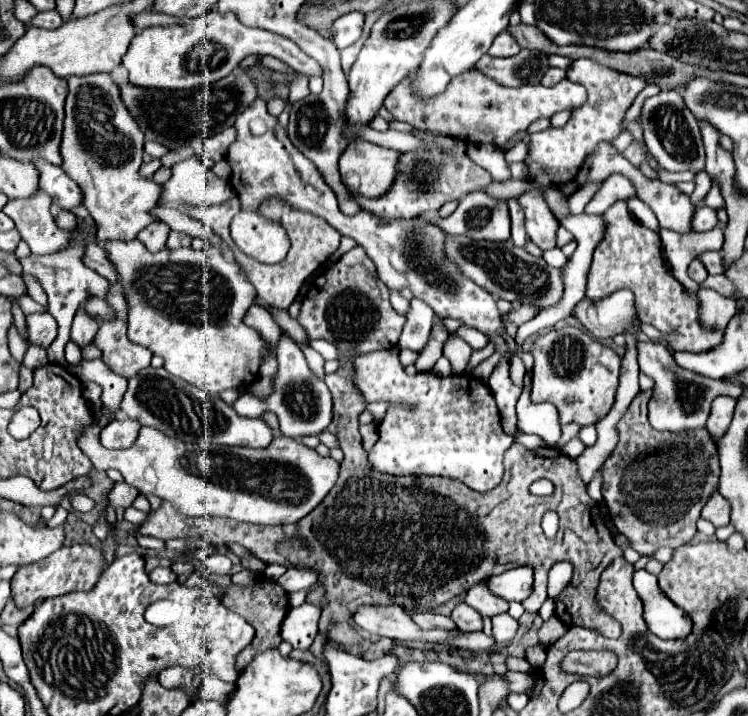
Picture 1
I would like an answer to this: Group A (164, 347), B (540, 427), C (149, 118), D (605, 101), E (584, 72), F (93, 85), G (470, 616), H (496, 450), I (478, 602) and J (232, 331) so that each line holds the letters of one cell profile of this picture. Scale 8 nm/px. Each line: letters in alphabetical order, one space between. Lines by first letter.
A J
B
C
D E
F
G
H
I

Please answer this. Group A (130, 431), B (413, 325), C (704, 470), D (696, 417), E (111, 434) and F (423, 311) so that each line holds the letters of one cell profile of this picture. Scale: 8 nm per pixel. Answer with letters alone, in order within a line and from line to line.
A E
B F
C
D

